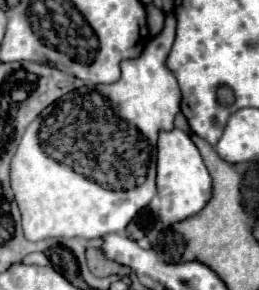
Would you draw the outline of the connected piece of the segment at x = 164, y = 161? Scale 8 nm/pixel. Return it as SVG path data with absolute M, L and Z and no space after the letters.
M174 128L174 132L162 130L158 134L156 186L160 198L160 218L164 228L174 224L174 220L184 220L186 216L194 216L194 212L200 212L206 206L206 200L210 200L210 188L212 188L210 174L190 136L178 128Z

